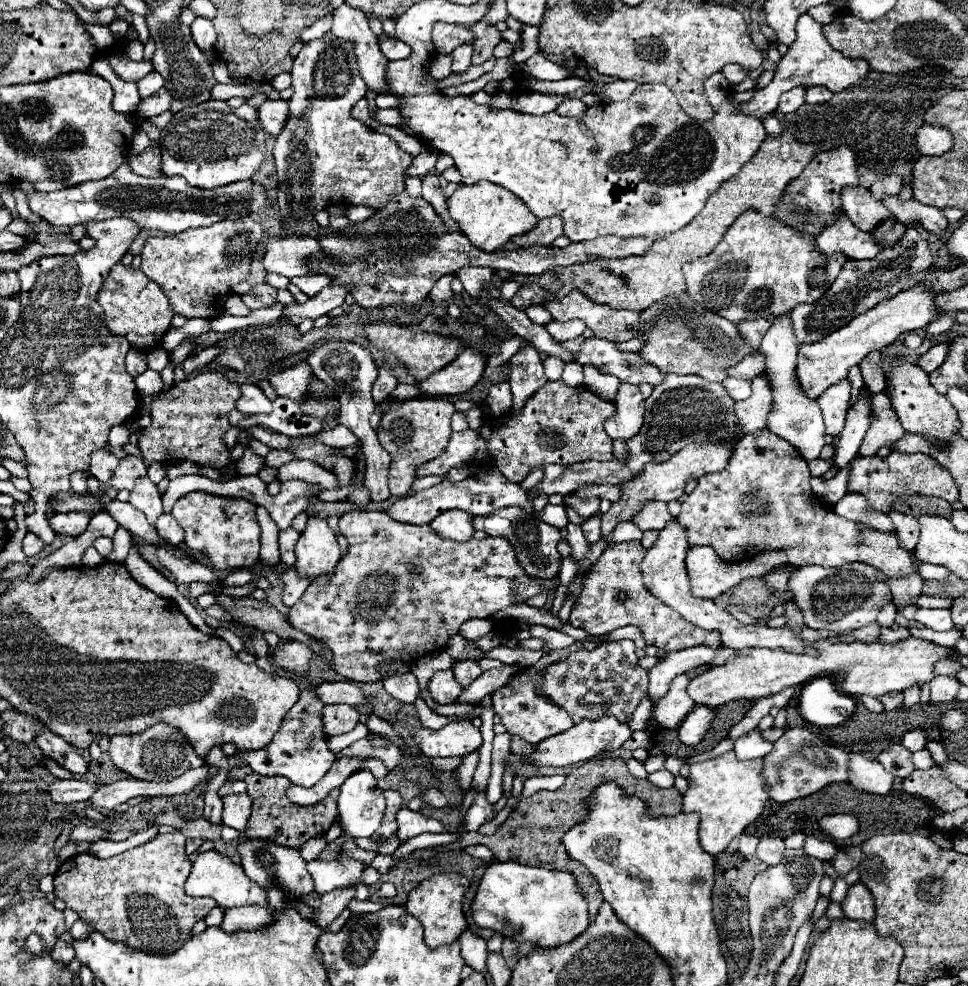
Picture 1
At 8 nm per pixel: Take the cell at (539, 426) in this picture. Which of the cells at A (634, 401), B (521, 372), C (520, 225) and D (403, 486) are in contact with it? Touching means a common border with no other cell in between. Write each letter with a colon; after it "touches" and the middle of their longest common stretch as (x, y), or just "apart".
A: touches (607, 419)
B: touches (529, 397)
C: apart
D: touches (435, 457)

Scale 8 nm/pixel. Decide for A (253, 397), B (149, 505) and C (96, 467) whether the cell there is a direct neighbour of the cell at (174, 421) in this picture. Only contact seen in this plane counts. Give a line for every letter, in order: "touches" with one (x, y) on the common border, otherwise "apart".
A: touches (239, 395)
B: touches (135, 481)
C: touches (112, 474)

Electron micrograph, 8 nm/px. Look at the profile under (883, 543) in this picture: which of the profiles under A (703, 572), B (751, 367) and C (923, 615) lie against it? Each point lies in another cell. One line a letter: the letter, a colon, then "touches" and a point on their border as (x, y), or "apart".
A: touches (744, 558)
B: apart
C: apart

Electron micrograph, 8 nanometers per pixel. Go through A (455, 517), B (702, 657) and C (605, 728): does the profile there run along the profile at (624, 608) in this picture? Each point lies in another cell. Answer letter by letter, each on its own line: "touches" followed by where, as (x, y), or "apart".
A: apart
B: touches (689, 647)
C: apart

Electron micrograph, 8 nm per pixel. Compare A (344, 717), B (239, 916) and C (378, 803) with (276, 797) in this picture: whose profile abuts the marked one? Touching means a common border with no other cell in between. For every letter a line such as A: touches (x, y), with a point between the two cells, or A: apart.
A: apart
B: apart
C: touches (336, 804)

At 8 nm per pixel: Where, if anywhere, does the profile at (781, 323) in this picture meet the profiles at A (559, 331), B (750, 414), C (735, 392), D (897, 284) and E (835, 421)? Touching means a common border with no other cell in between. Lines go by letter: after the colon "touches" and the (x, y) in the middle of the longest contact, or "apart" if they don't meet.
A: apart
B: touches (771, 397)
C: apart
D: touches (794, 329)
E: touches (822, 415)

